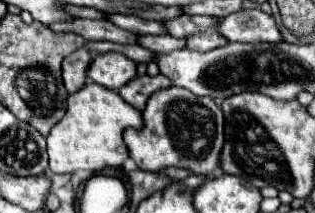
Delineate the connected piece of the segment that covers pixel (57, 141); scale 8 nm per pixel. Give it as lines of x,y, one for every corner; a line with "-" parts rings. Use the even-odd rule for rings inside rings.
89,81
83,89
67,97
65,117
51,129
47,137
49,167
53,173
75,171
101,171
105,167
121,167
127,159
127,147
123,143
123,131
127,127
141,129
141,111
129,107
117,91
101,87

